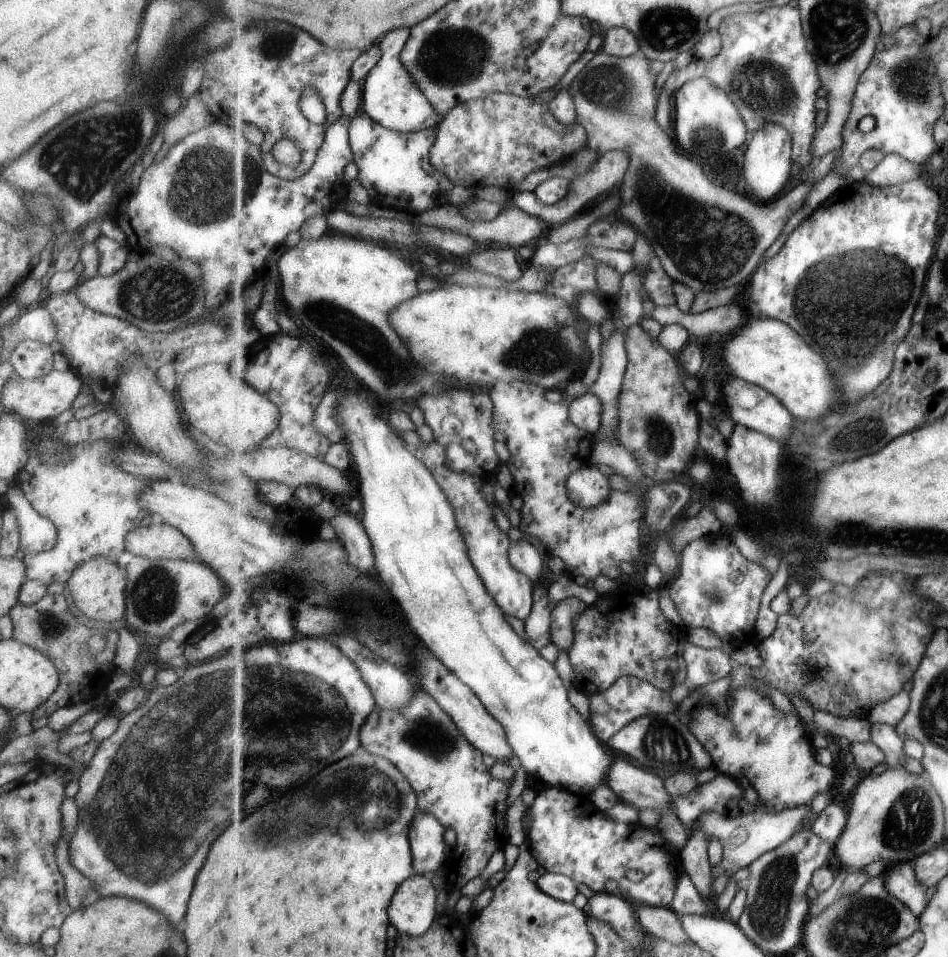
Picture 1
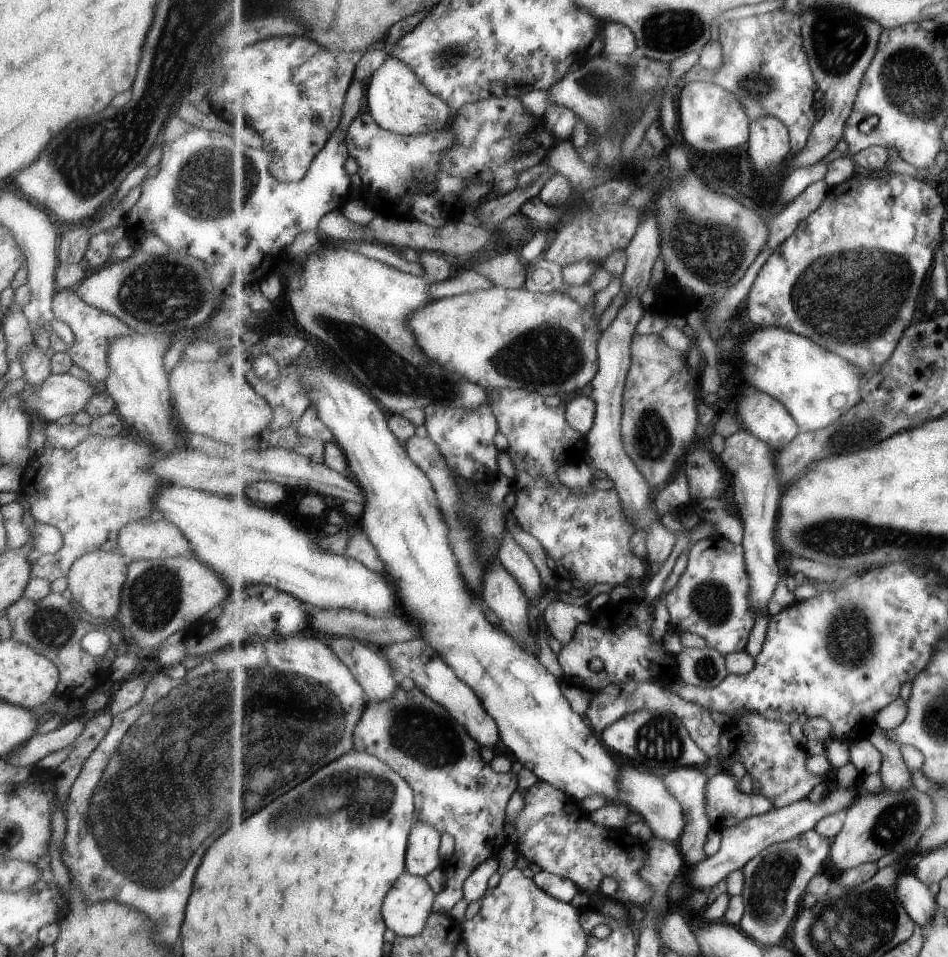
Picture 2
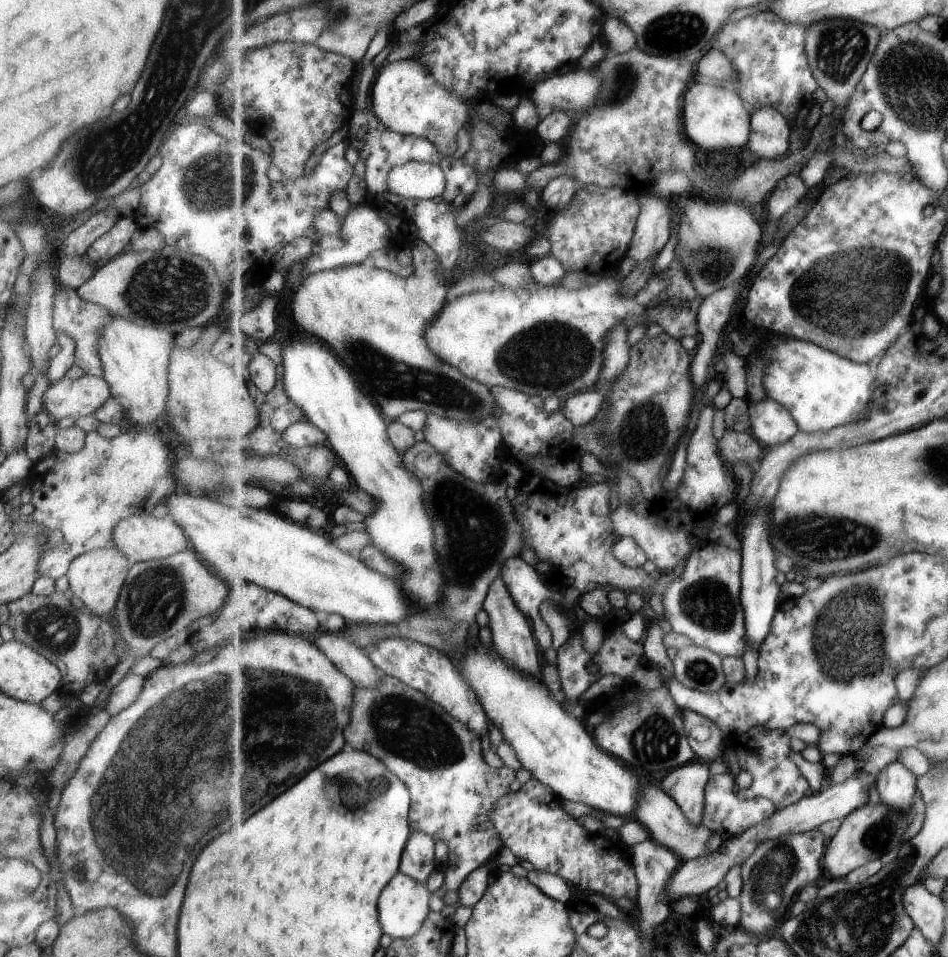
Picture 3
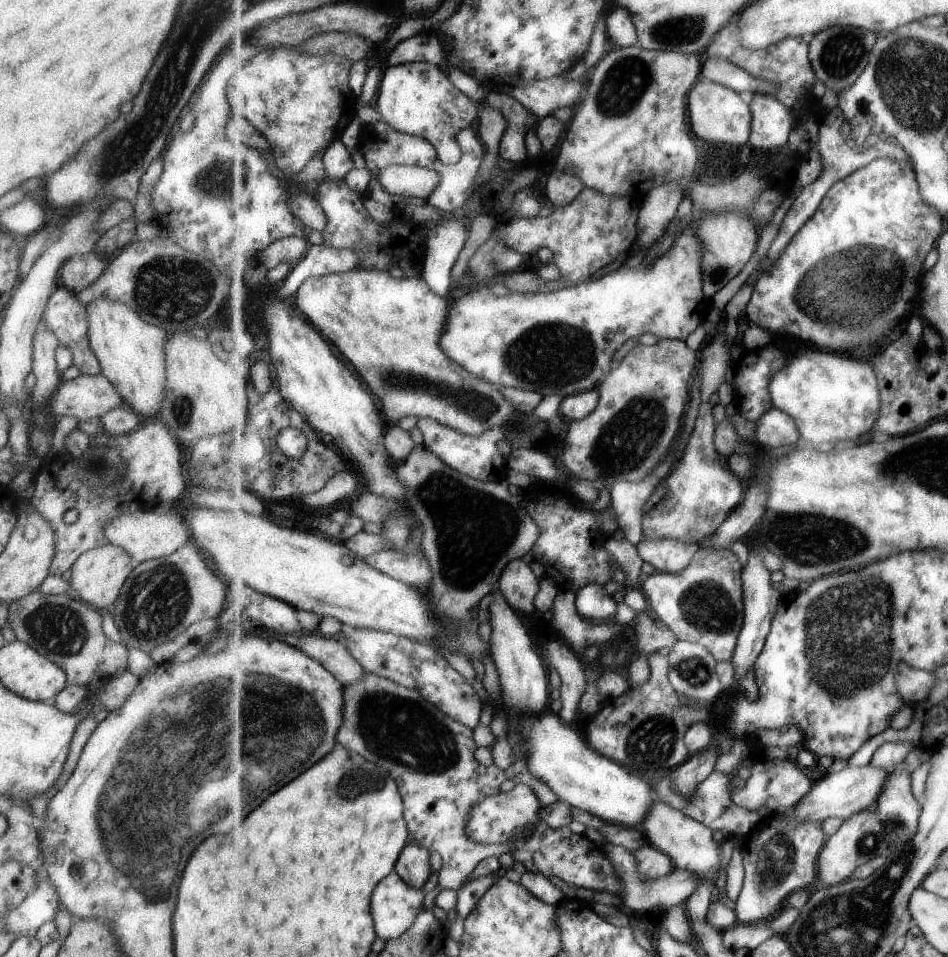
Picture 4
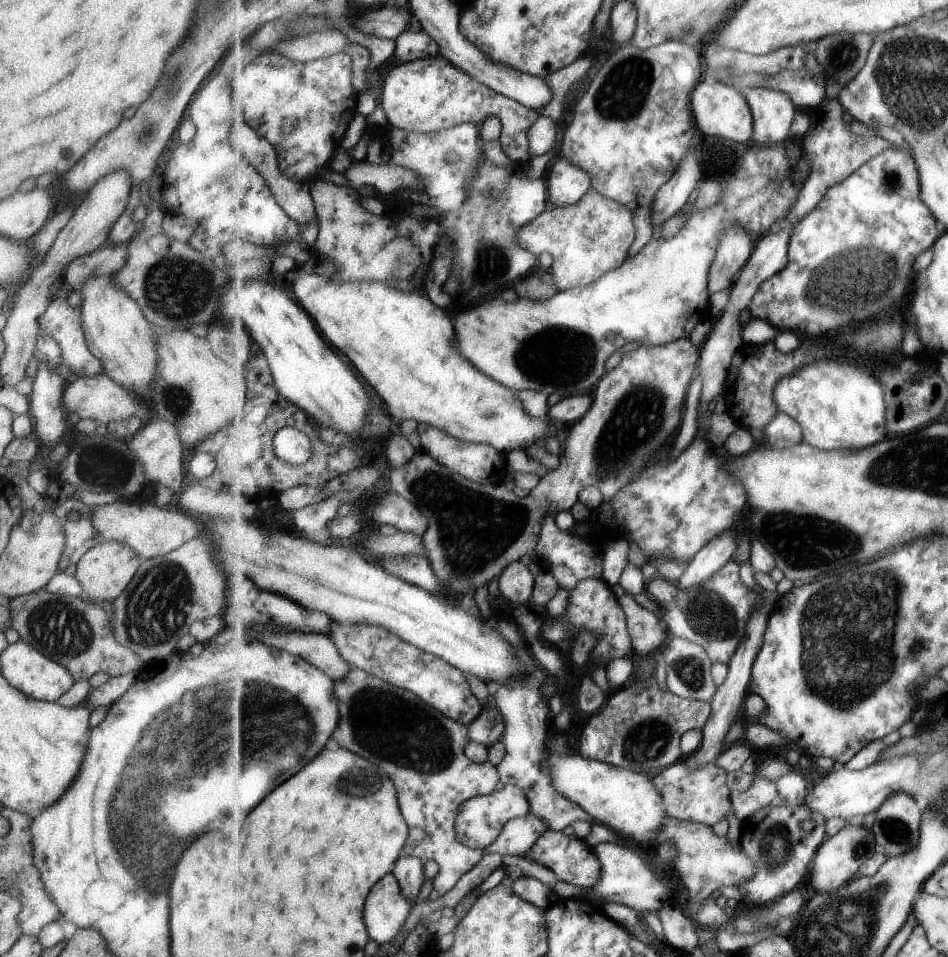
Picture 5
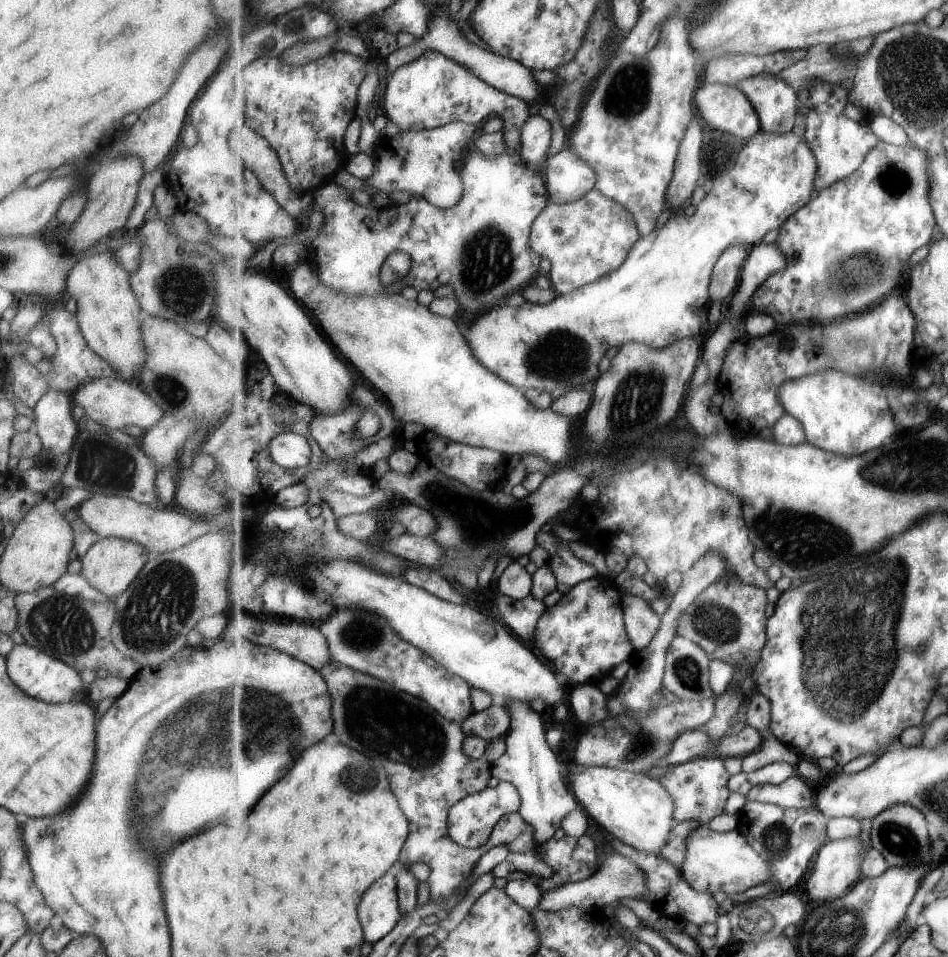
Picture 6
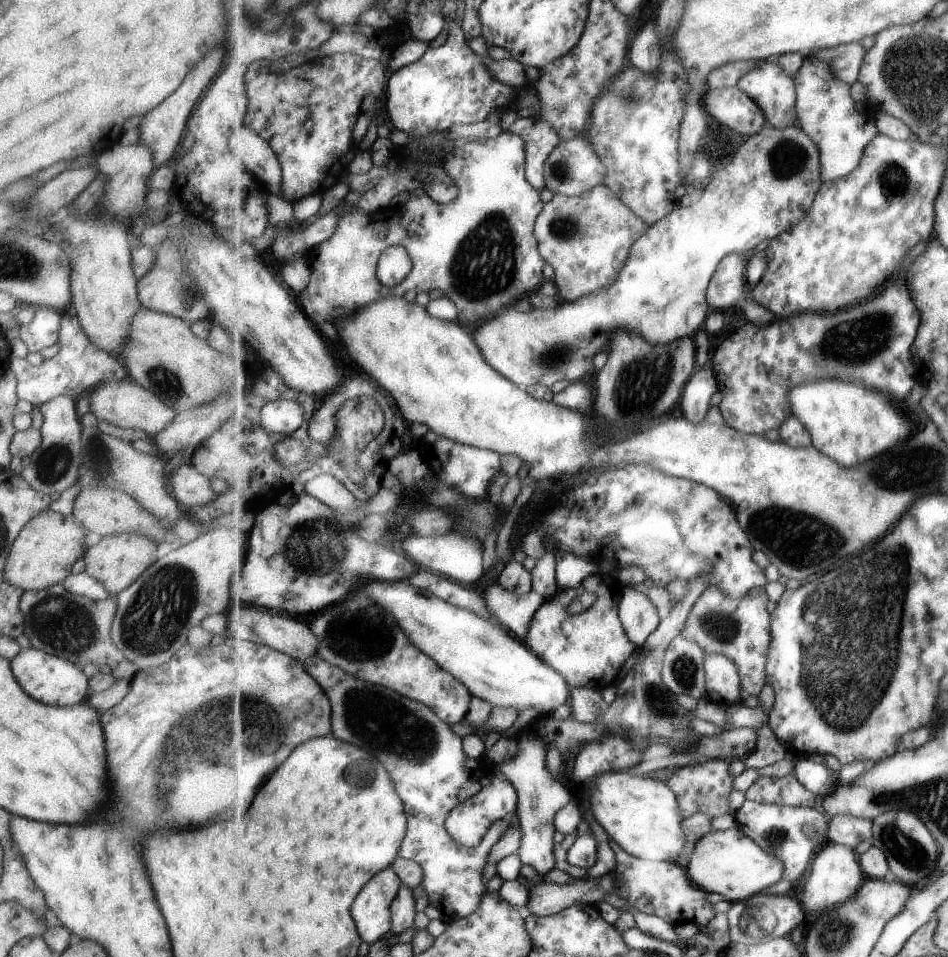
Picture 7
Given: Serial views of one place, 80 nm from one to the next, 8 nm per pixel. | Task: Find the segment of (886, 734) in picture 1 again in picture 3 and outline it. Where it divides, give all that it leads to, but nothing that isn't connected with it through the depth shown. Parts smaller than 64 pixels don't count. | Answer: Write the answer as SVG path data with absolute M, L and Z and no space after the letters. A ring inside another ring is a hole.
M899 762L889 764L879 775L876 784L881 802L895 810L911 814L913 796L917 790L917 776Z

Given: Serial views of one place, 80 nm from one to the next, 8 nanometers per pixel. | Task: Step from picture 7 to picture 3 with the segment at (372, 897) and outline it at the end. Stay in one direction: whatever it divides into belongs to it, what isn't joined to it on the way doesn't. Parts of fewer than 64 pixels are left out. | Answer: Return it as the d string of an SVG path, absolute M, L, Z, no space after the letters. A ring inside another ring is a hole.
M397 872L388 886L385 886L381 892L381 902L379 902L379 910L381 910L381 926L384 933L392 939L410 938L421 931L421 926L425 918L428 918L429 912L432 910L431 900L432 894L427 890L425 883L417 882L415 878Z

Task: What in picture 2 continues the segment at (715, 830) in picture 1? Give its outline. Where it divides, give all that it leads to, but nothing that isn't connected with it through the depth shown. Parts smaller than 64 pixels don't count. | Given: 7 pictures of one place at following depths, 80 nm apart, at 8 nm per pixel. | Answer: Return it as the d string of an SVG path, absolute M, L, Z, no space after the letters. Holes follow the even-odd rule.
M862 778L849 788L837 787L836 790L825 792L818 803L811 802L808 799L801 800L790 806L773 808L765 814L747 818L747 820L733 826L733 828L723 829L721 850L713 856L707 856L707 860L699 862L697 866L686 867L682 872L687 884L694 891L709 890L711 887L717 886L721 880L727 879L729 874L732 874L735 870L743 869L747 862L753 861L753 858L761 854L765 848L779 842L792 840L809 830L813 830L823 818L827 818L835 812L841 812L841 810L848 810L857 802L863 792L861 781Z

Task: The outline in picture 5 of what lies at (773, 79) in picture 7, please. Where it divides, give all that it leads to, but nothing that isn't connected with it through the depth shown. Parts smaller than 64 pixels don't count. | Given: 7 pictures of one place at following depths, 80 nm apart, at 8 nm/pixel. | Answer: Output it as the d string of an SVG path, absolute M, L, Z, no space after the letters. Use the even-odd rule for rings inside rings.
M743 88L741 91L752 107L756 123L751 143L775 144L791 137L793 118L800 109L789 92L769 88Z

